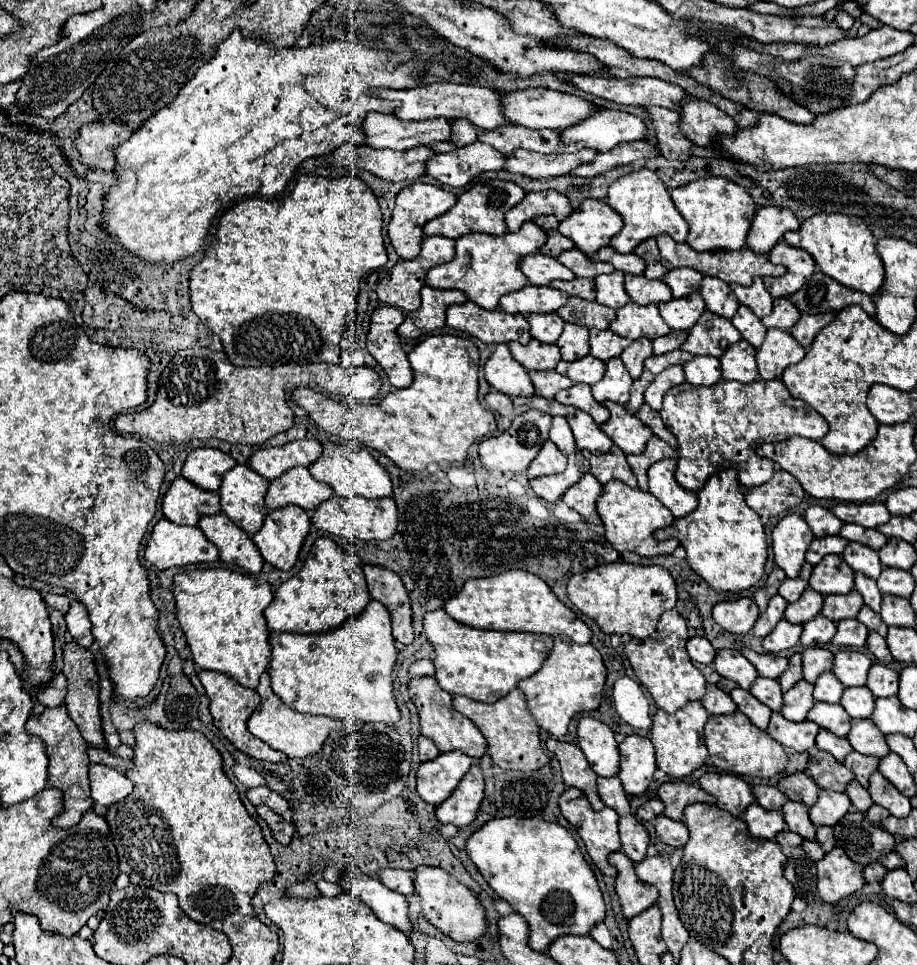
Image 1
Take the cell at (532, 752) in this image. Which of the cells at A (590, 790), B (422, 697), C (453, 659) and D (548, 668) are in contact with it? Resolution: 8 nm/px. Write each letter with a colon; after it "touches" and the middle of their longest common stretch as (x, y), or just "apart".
A: touches (545, 749)
B: touches (470, 721)
C: touches (484, 701)
D: touches (529, 709)

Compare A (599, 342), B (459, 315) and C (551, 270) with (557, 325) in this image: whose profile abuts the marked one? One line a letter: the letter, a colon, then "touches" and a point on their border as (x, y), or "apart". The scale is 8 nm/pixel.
A: apart
B: touches (529, 327)
C: apart

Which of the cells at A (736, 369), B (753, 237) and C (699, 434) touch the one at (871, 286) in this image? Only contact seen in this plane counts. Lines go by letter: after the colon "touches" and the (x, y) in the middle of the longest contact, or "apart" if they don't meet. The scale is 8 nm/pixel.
A: apart
B: touches (791, 231)
C: apart

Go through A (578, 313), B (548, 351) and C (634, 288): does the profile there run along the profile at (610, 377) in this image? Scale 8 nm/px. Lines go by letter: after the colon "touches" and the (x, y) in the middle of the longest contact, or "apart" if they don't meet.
A: apart
B: apart
C: apart

